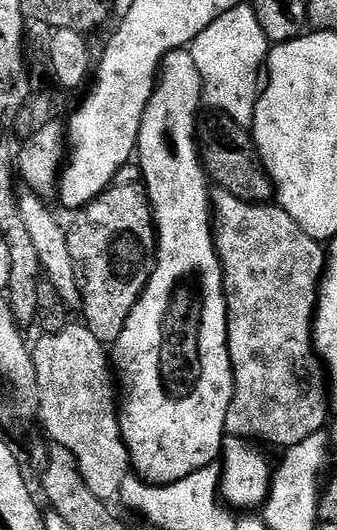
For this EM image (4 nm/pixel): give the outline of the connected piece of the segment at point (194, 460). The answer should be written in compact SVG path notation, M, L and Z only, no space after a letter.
M179 48L174 50L170 54L164 56L164 61L160 64L160 70L158 73L158 79L156 82L156 88L152 91L152 97L150 102L146 106L146 114L142 118L142 126L140 127L140 143L138 145L138 172L142 177L142 183L145 188L148 189L148 200L152 203L152 215L156 219L156 237L158 239L158 251L154 257L154 267L151 269L148 284L144 287L144 292L140 296L140 300L134 306L134 310L130 310L130 318L126 318L126 326L122 330L122 334L116 340L114 345L114 364L120 372L124 375L124 388L122 384L122 407L120 408L120 429L122 430L122 438L126 442L128 447L128 458L131 467L135 469L137 473L143 479L147 480L149 484L161 485L161 484L173 484L178 482L182 478L186 478L190 474L194 474L194 470L202 470L207 464L217 463L221 459L224 450L224 437L226 435L226 414L230 410L230 402L232 401L232 395L234 394L234 374L232 373L232 355L228 353L228 295L224 293L224 266L220 260L220 253L216 250L216 234L214 231L214 217L212 215L212 192L208 184L210 185L210 176L204 167L203 159L200 155L200 146L198 143L198 131L196 132L196 115L200 112L200 104L202 108L202 101L204 100L204 79L202 74L198 70L198 62L194 62L191 51L188 48Z

